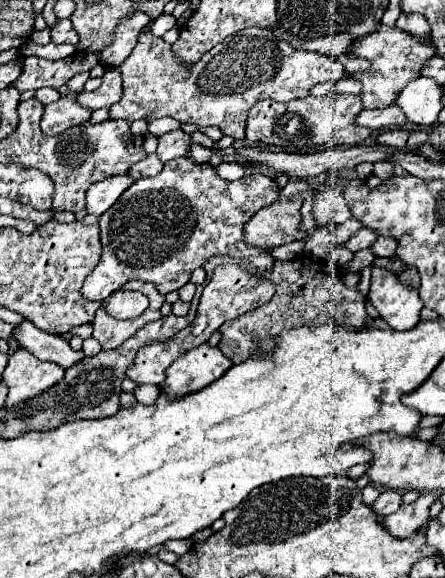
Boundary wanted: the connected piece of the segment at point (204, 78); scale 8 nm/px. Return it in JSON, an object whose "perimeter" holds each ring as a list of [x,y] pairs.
{"perimeter":[[[249,28],[249,30],[237,32],[235,36],[229,36],[227,40],[211,48],[195,64],[183,64],[179,58],[175,58],[170,44],[163,42],[161,38],[155,38],[153,34],[141,32],[137,46],[133,48],[131,56],[119,66],[119,70],[123,76],[123,100],[111,106],[111,118],[123,118],[127,122],[145,118],[147,122],[151,122],[155,118],[171,116],[171,118],[177,118],[181,124],[195,124],[199,128],[217,126],[223,130],[223,134],[233,136],[235,140],[245,138],[247,114],[259,100],[271,98],[277,102],[289,102],[295,98],[305,98],[315,84],[337,82],[345,74],[343,64],[337,58],[317,54],[317,52],[295,50],[287,42],[275,38],[269,30],[263,30],[263,28]]]}

